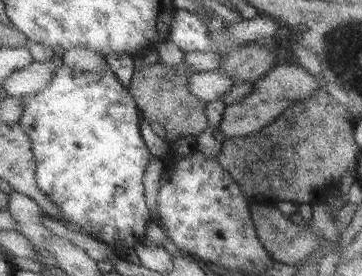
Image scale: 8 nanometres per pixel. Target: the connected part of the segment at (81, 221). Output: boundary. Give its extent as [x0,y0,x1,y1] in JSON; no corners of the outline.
[20,64,152,250]

